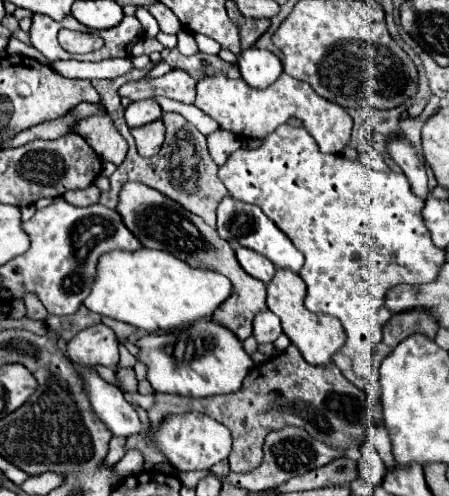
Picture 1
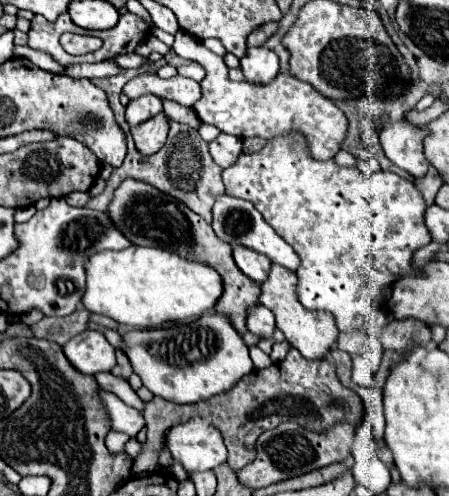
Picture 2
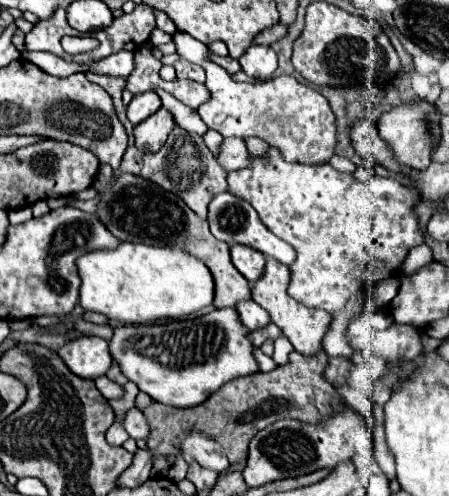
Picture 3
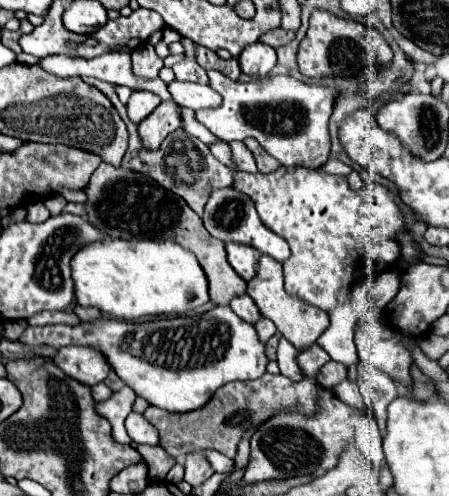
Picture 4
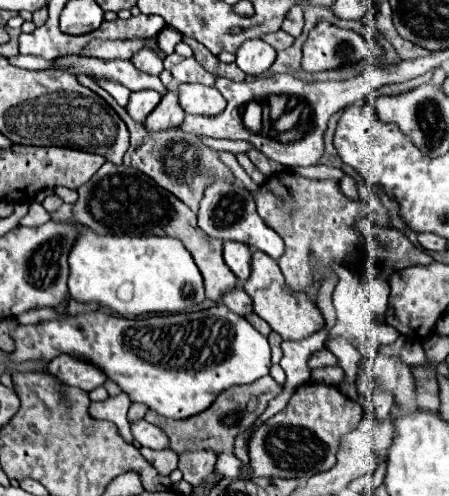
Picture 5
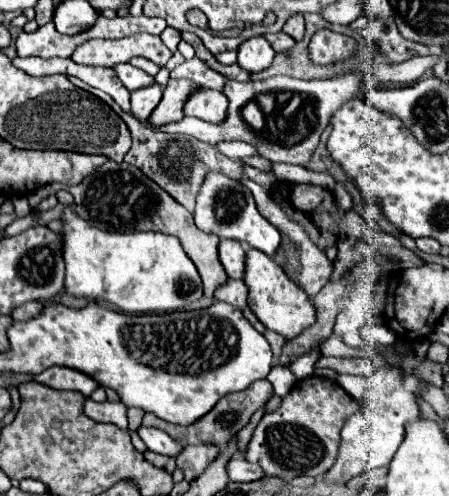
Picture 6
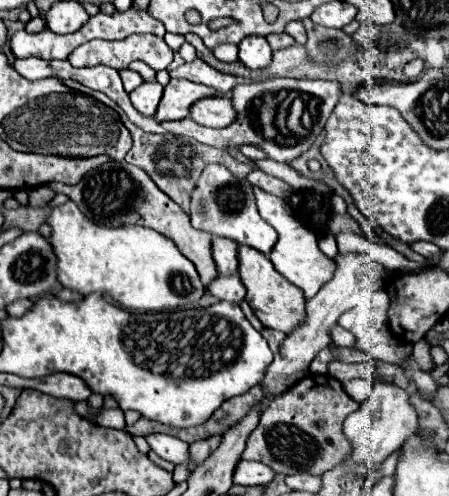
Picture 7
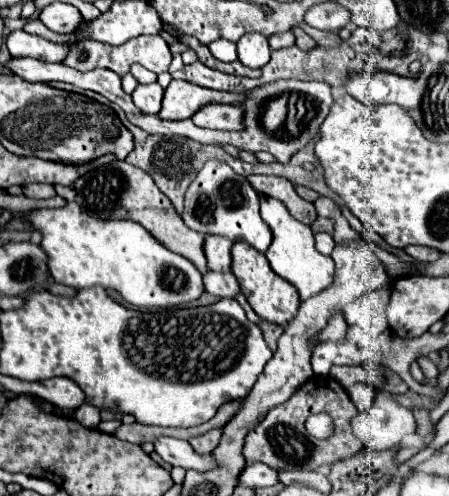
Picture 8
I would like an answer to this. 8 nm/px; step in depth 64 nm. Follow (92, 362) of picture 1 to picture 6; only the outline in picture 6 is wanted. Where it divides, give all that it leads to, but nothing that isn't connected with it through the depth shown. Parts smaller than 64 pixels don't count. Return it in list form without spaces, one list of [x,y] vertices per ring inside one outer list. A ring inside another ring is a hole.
[[[68,366],[46,368],[44,372],[36,374],[34,380],[40,384],[48,384],[50,388],[56,388],[56,390],[76,390],[76,392],[82,392],[84,396],[90,396],[98,388],[96,380],[92,380],[92,376],[88,376],[84,372],[76,372]]]

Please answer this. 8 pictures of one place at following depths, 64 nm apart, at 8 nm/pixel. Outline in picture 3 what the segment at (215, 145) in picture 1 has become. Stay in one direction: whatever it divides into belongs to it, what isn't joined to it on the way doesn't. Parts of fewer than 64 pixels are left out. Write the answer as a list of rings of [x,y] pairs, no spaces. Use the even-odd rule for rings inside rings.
[[[224,138],[218,148],[216,160],[226,170],[238,170],[250,166],[250,154],[246,152],[242,138]]]

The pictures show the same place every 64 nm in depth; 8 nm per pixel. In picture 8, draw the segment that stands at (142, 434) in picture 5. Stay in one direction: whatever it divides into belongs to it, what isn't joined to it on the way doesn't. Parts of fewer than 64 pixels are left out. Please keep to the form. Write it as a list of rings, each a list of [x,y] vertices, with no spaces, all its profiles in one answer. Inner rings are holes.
[[[160,436],[154,440],[154,450],[162,456],[162,460],[166,460],[172,466],[182,466],[186,470],[194,468],[194,470],[208,470],[214,468],[216,462],[212,460],[212,456],[200,456],[192,450],[192,446],[184,440],[178,438],[166,438]]]

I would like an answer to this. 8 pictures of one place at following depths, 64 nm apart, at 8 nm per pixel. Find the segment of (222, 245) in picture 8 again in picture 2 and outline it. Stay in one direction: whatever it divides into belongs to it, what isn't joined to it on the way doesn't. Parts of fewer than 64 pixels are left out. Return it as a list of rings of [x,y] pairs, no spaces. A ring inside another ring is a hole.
[[[234,246],[234,262],[248,278],[252,278],[258,284],[262,284],[268,278],[268,272],[272,266],[272,262],[264,254],[252,252],[244,246]]]

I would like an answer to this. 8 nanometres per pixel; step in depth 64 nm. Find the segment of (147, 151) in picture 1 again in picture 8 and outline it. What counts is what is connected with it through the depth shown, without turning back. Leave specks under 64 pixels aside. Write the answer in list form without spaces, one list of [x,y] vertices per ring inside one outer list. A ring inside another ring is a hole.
[[[172,80],[170,86],[164,90],[164,100],[158,116],[162,120],[186,120],[204,104],[210,104],[210,102],[240,104],[242,100],[244,100],[242,94],[218,92],[218,90],[202,88],[184,80]]]

